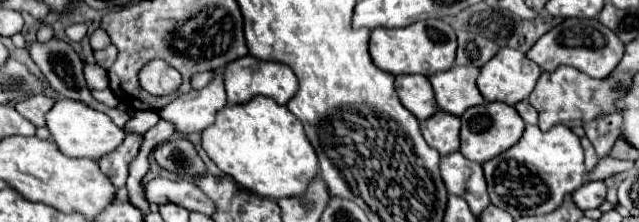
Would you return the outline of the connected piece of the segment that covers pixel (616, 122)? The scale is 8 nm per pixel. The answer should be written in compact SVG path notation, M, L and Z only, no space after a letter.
M618 113L600 117L600 119L584 125L586 137L588 137L590 143L594 145L596 155L598 155L600 159L610 157L612 147L614 147L616 139L620 137L620 125L622 125L622 115L618 115Z

